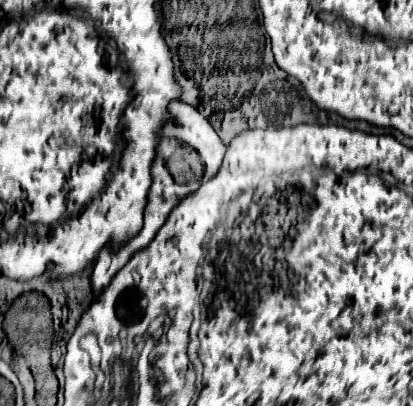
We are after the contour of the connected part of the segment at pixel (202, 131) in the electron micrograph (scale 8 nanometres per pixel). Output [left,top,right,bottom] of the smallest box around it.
[168,100,226,182]

